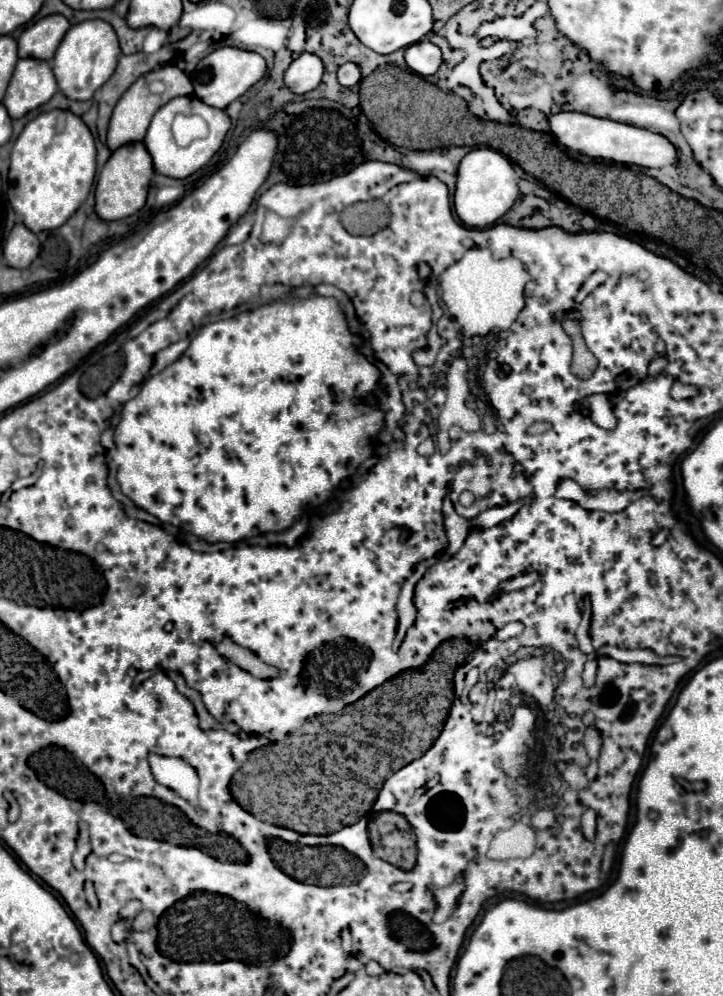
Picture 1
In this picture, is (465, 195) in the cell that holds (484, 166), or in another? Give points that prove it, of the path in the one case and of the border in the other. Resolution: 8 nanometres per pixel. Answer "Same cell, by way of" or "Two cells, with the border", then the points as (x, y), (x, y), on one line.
Same cell, by way of (473, 182)

